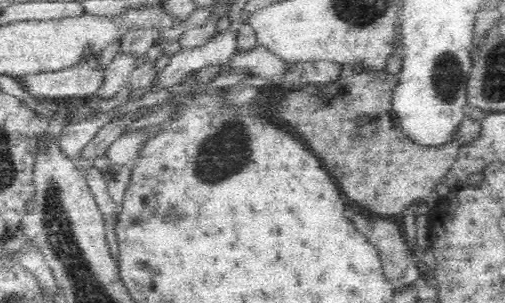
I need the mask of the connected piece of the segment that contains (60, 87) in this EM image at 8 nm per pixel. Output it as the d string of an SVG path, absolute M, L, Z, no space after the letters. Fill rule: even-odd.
M80 62L60 71L23 75L18 80L27 92L37 98L39 96L50 96L61 100L73 96L90 98L103 86L105 69L99 65L90 68L87 63Z

